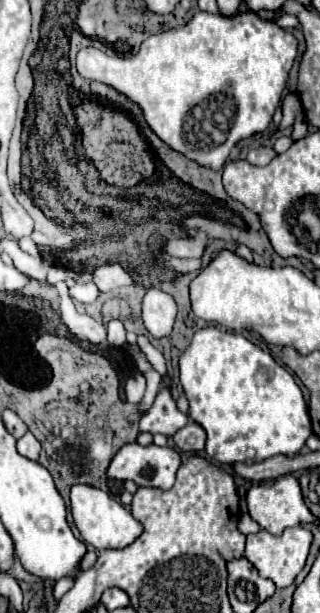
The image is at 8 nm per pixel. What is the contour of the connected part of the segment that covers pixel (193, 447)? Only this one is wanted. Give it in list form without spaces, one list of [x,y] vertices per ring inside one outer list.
[[[190,421],[186,427],[182,427],[176,435],[174,435],[174,443],[180,451],[186,451],[186,453],[198,453],[204,449],[204,443],[206,443],[206,431]]]

